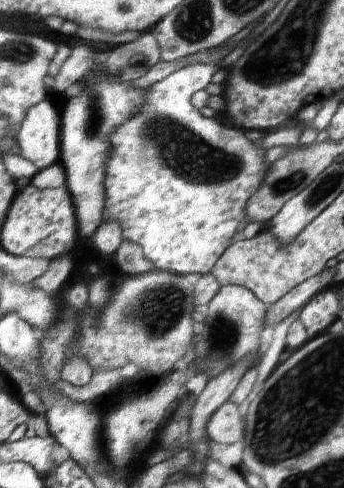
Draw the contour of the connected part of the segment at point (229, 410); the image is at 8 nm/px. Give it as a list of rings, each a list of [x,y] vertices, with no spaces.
[[[230,400],[223,402],[213,416],[209,416],[205,430],[210,441],[223,444],[243,441],[243,432],[246,432],[243,417],[238,405]]]

